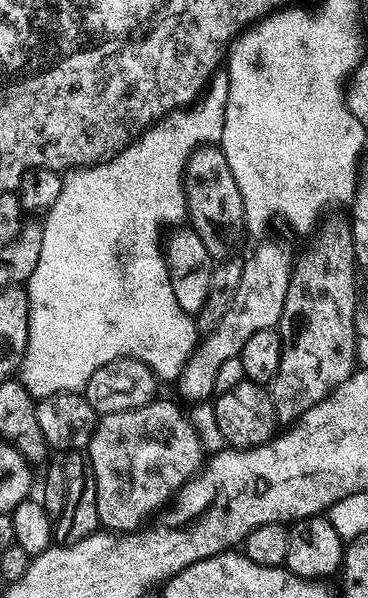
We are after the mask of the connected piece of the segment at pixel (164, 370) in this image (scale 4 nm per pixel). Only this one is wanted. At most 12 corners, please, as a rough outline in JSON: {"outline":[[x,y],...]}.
{"outline":[[228,75],[64,174],[26,283],[19,381],[83,391],[198,345],[160,229],[219,144]]}

